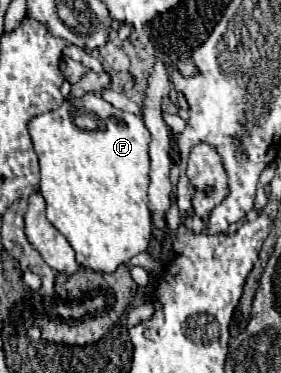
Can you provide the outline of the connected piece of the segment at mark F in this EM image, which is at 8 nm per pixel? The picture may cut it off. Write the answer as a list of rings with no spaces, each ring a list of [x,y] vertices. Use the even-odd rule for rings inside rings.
[[[85,93],[77,101],[65,99],[55,111],[37,115],[29,121],[29,135],[41,167],[41,195],[47,203],[47,219],[67,237],[81,267],[111,273],[121,263],[147,251],[151,241],[149,187],[149,141],[151,135],[139,115],[115,109],[97,93]]]

